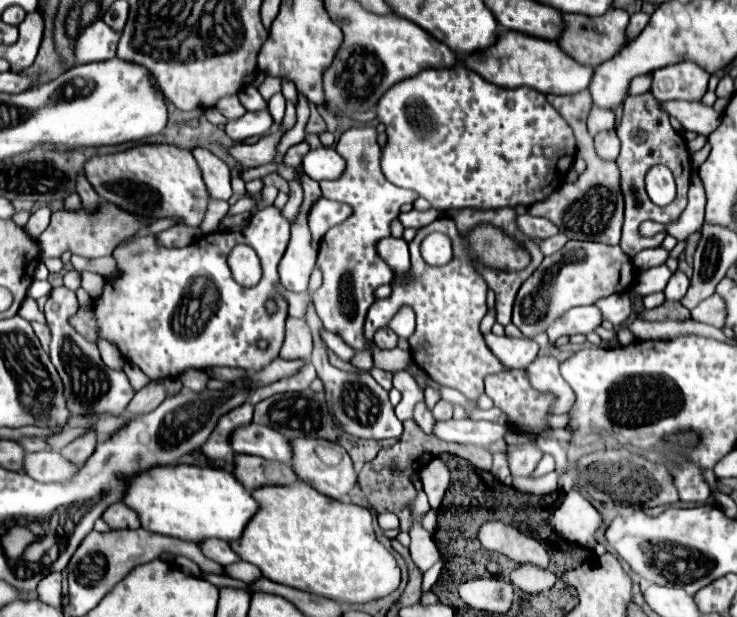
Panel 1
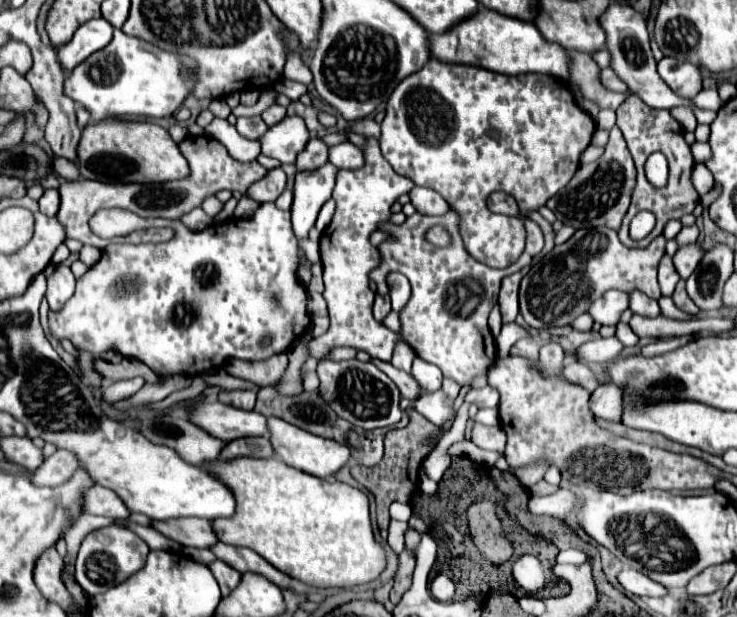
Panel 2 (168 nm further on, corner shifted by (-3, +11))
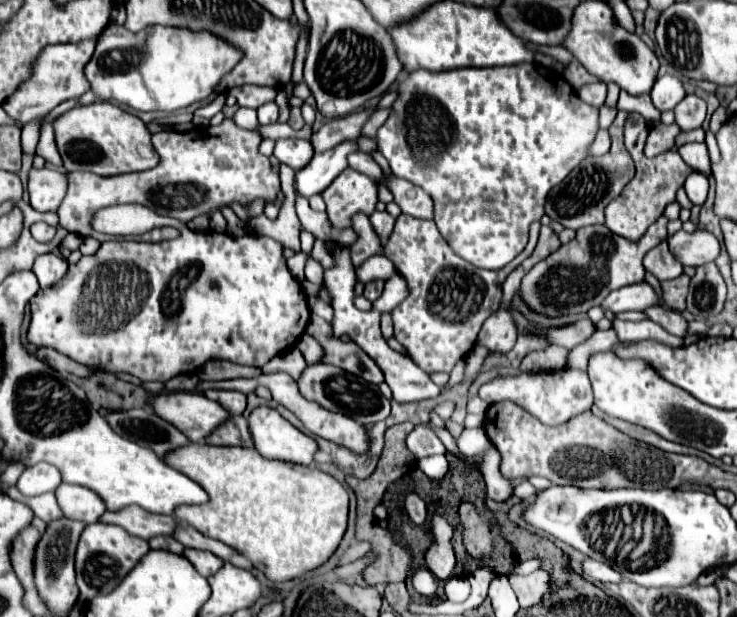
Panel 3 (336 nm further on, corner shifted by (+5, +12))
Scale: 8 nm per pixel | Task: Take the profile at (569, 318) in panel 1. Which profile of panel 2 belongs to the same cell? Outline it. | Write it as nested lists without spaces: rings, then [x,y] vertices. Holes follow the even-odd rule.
[[[613,289],[613,291],[605,293],[605,297],[597,299],[589,307],[589,313],[601,325],[615,325],[615,323],[619,323],[619,317],[625,309],[629,309],[629,293],[621,293],[621,291]]]

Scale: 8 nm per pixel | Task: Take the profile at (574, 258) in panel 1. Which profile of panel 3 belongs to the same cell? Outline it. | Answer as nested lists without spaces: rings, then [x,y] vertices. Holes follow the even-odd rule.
[[[661,216],[661,220],[657,220],[657,224],[653,224],[653,228],[649,228],[649,232],[637,242],[613,234],[607,226],[585,226],[577,230],[577,236],[571,242],[559,246],[557,252],[549,254],[523,276],[515,300],[527,304],[531,312],[549,318],[585,314],[589,308],[599,306],[611,290],[645,282],[645,268],[641,264],[643,256],[665,238],[665,216]]]

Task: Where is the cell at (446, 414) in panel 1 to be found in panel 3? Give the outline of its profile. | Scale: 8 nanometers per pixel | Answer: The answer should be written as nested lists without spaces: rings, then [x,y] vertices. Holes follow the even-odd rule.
[[[565,368],[557,372],[523,372],[516,377],[496,378],[482,385],[478,395],[483,400],[487,400],[489,404],[502,400],[513,401],[549,426],[561,424],[593,406],[593,390],[591,390],[589,376],[585,370],[577,370],[577,368]]]

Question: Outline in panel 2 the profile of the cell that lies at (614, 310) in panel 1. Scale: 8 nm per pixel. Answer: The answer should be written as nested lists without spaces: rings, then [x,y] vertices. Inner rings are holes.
[[[641,291],[631,293],[631,305],[629,307],[633,313],[643,315],[643,317],[659,317],[661,315],[659,303],[651,297],[645,297],[645,293],[641,293]]]

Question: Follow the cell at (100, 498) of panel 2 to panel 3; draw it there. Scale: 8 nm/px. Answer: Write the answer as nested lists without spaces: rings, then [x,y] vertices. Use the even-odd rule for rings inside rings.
[[[61,484],[57,488],[55,496],[67,518],[81,520],[85,524],[97,522],[103,516],[103,512],[107,510],[107,506],[99,494],[95,494],[89,488],[77,486],[77,484]]]

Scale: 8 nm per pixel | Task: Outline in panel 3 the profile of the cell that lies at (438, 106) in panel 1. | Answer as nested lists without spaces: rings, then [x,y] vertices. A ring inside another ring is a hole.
[[[539,62],[501,66],[501,68],[455,68],[455,70],[445,70],[445,72],[415,70],[415,72],[405,74],[405,78],[397,82],[397,98],[391,104],[391,114],[389,114],[387,122],[377,132],[377,146],[379,146],[381,154],[387,158],[391,172],[395,176],[421,186],[433,198],[435,224],[437,224],[441,236],[453,248],[453,252],[457,256],[461,256],[463,260],[471,262],[473,266],[479,266],[485,270],[499,270],[505,264],[509,264],[525,248],[531,222],[539,220],[545,214],[543,204],[545,204],[547,192],[555,184],[559,184],[587,156],[587,148],[593,142],[597,128],[599,128],[597,116],[599,116],[599,108],[585,104],[559,72],[545,68]]]

